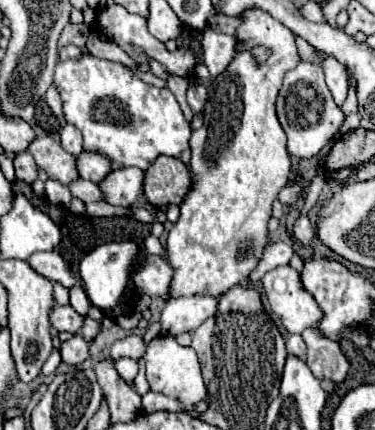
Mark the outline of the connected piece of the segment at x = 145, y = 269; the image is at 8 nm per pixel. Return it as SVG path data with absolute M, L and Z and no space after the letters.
M144 254L144 266L136 270L136 278L132 278L132 282L140 294L170 300L172 268L166 260L152 254Z

